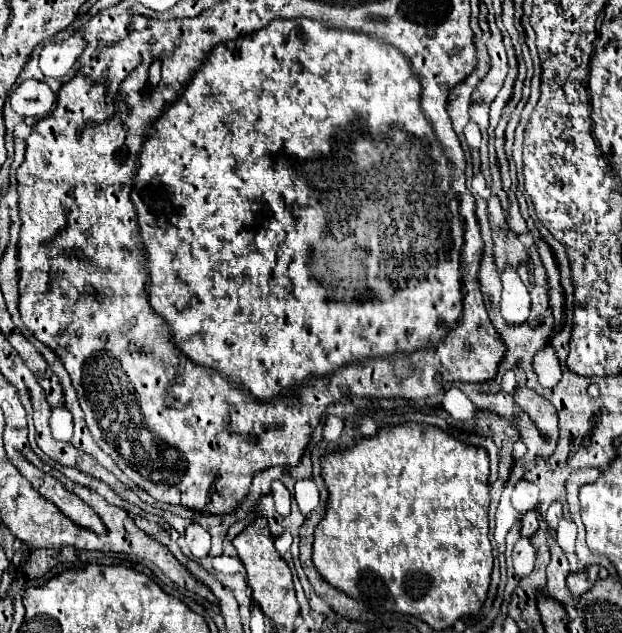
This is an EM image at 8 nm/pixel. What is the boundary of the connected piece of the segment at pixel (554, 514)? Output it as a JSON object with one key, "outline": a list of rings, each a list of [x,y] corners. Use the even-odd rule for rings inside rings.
{"outline":[[[553,502],[553,504],[549,506],[547,514],[545,514],[545,522],[549,524],[551,530],[557,530],[557,524],[559,524],[561,516],[563,516],[563,514],[561,514],[561,502]]]}

